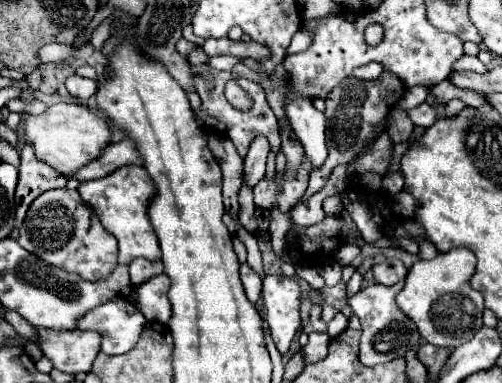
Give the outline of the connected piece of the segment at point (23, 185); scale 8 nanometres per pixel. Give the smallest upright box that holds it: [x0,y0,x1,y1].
[17,143,67,223]

